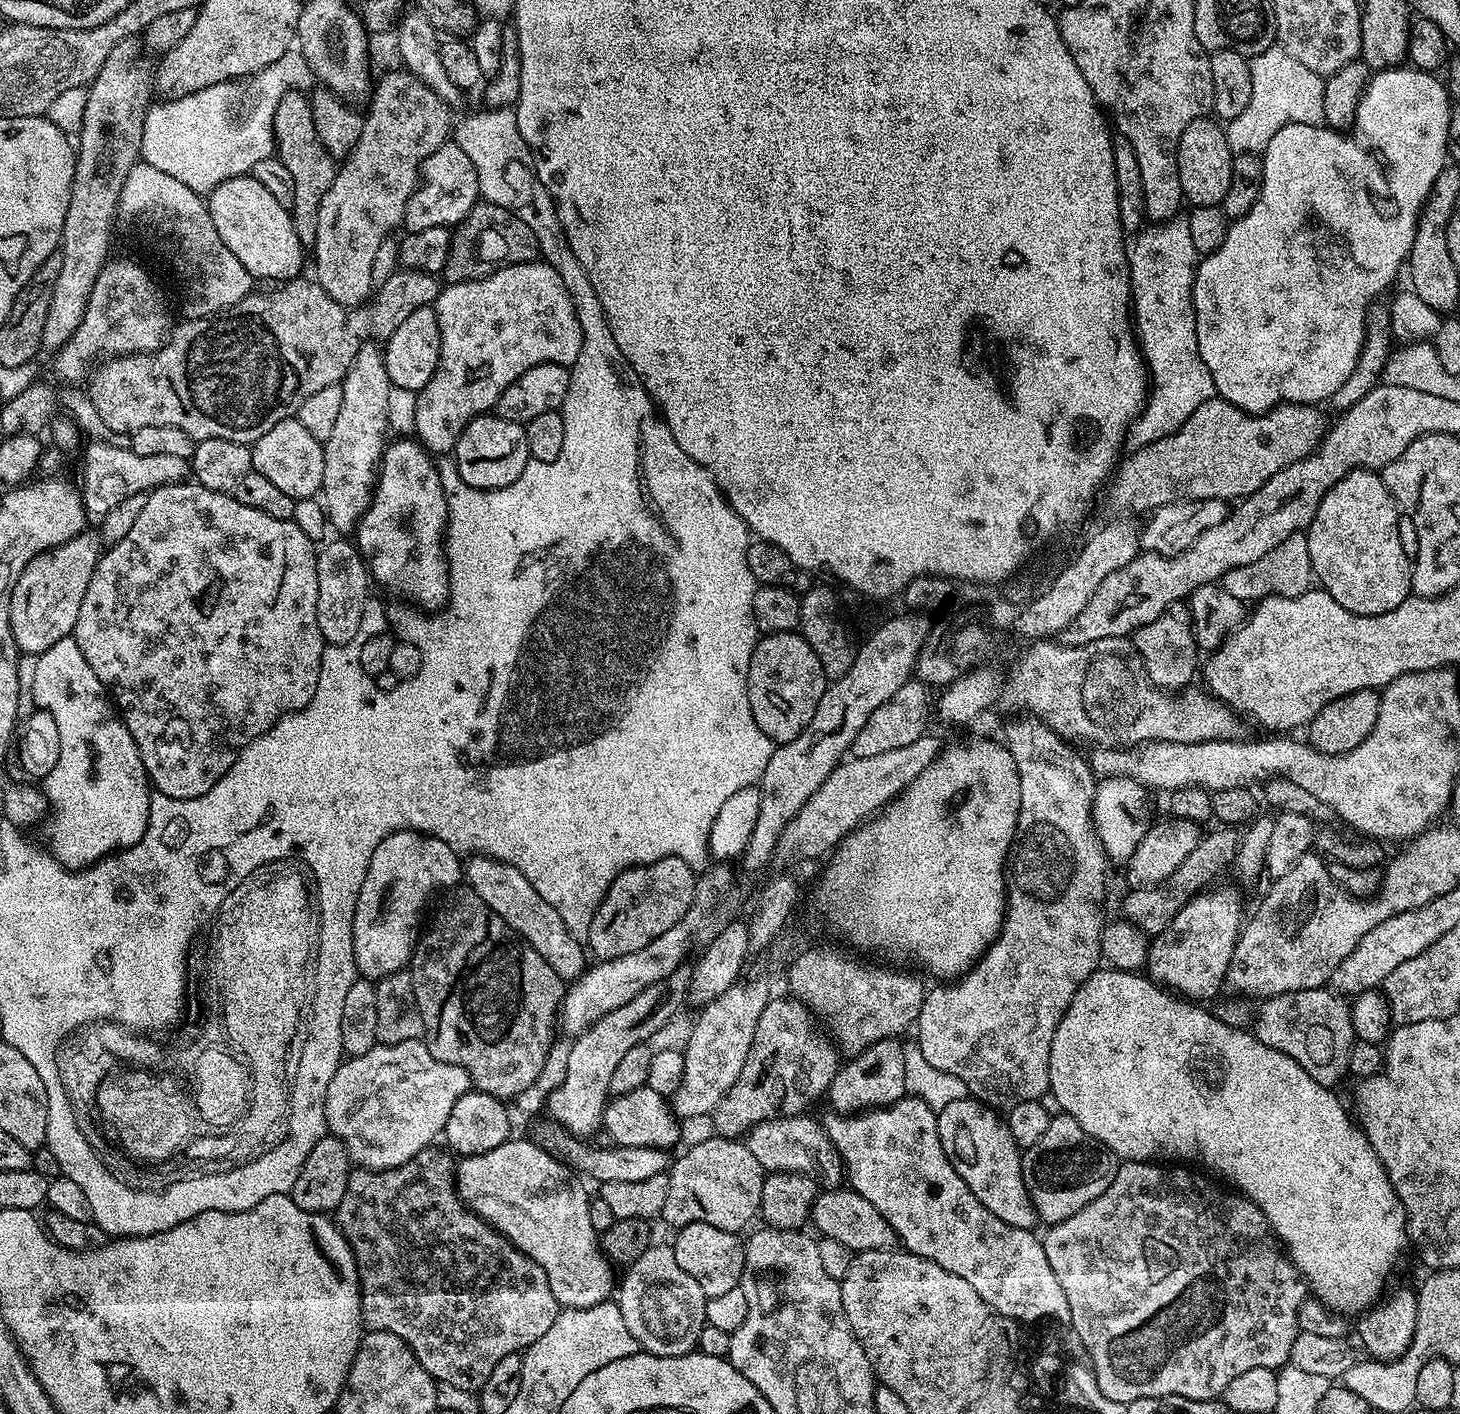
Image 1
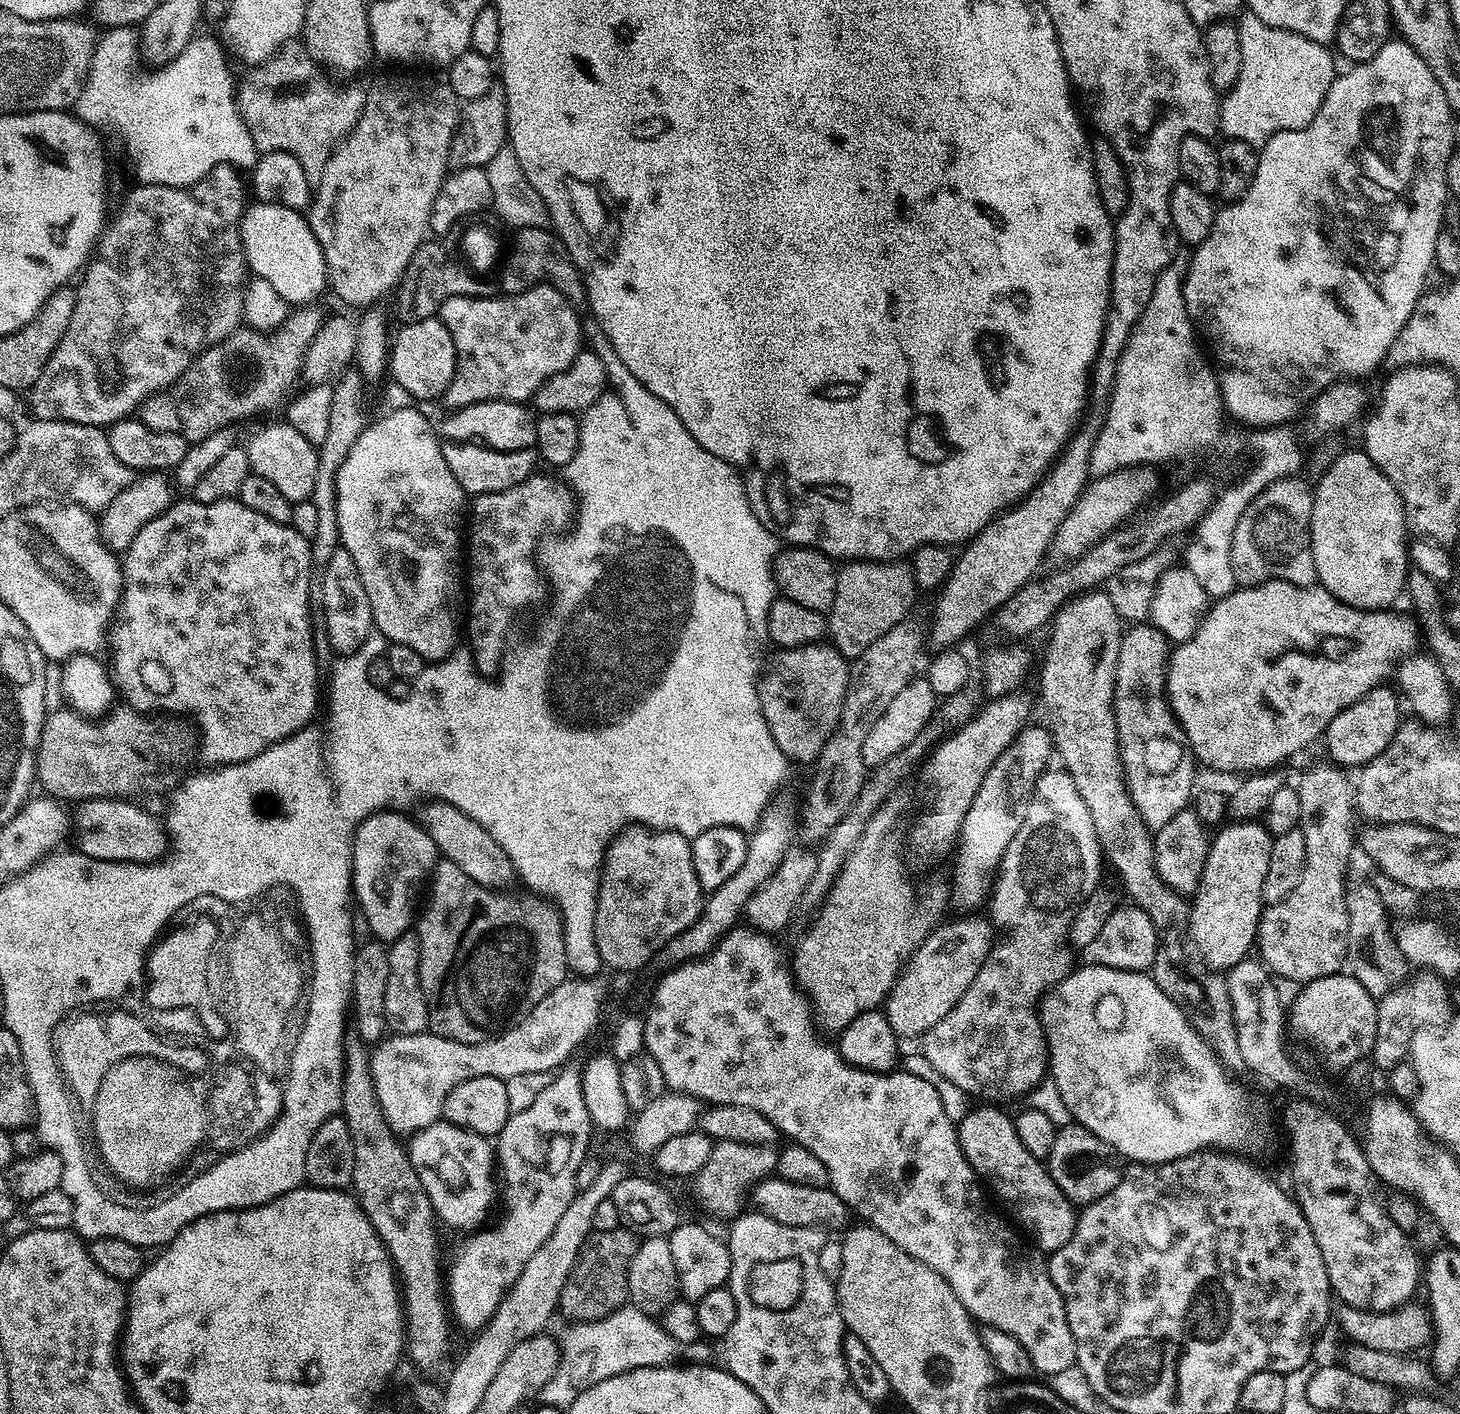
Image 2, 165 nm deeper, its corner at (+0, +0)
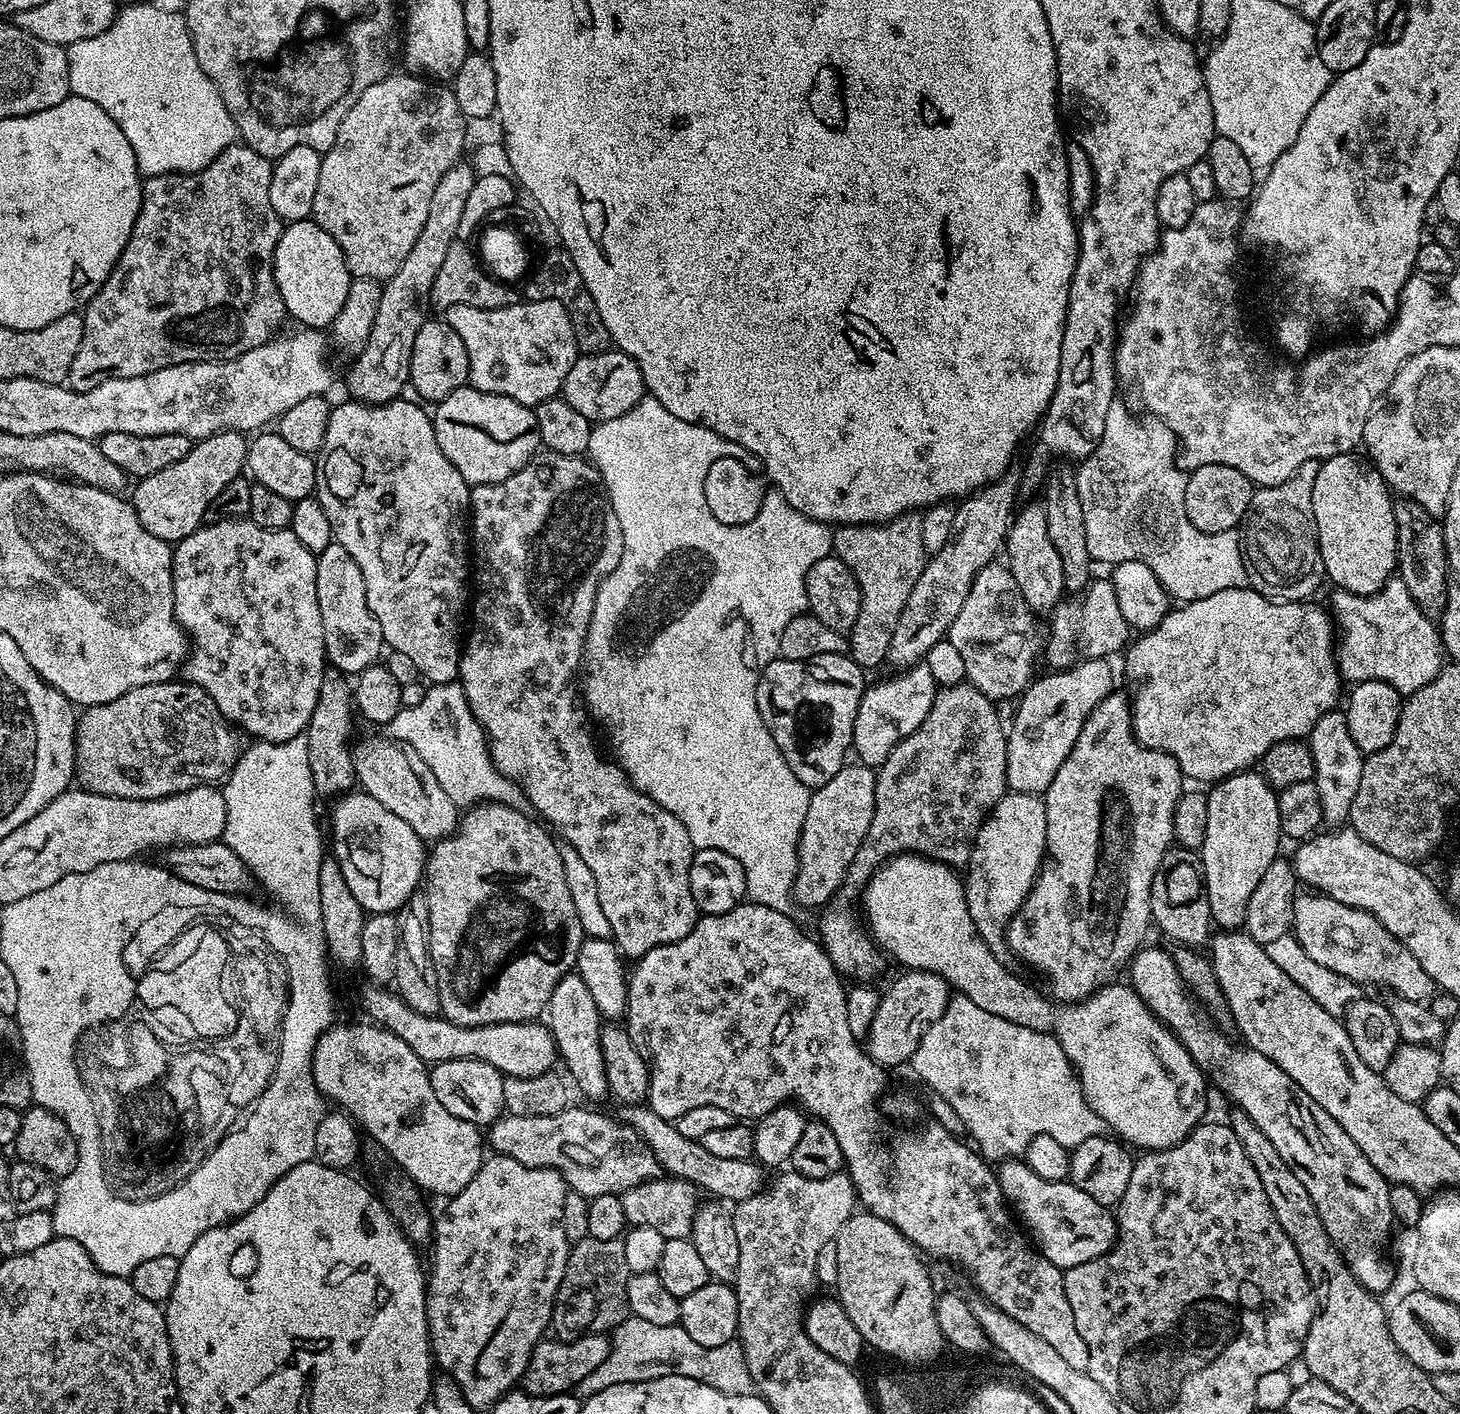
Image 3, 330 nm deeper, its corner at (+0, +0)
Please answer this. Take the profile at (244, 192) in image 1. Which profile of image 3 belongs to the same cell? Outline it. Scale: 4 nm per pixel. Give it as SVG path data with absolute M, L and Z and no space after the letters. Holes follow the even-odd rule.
M293 220L281 231L272 254L272 273L284 303L284 311L304 328L324 330L341 310L351 288L353 275L348 271L342 250L315 220Z

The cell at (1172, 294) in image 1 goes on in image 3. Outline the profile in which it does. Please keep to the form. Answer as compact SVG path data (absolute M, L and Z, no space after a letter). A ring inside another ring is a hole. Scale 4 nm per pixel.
M1123 402L1112 404L1110 414L1106 414L1106 430L1102 434L1102 442L1098 442L1094 454L1087 456L1075 469L1075 474L1078 498L1082 498L1082 514L1086 521L1086 550L1090 550L1093 561L1097 565L1115 566L1122 562L1134 562L1135 560L1146 562L1146 566L1150 566L1150 570L1154 570L1158 582L1162 582L1162 586L1168 592L1169 597L1176 602L1201 600L1202 598L1210 598L1210 594L1218 594L1218 590L1245 587L1248 575L1244 569L1241 533L1236 528L1231 528L1225 532L1203 532L1202 529L1194 527L1190 522L1190 518L1186 514L1188 478L1185 469L1178 466L1178 441L1172 432L1172 427L1166 421L1161 420L1160 417L1144 414L1144 417L1139 420L1138 417L1131 416L1128 413L1128 408Z

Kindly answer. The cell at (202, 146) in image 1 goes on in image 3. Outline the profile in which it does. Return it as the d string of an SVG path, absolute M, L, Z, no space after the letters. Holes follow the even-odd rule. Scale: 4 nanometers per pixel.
M132 4L129 8L121 7L116 13L116 21L107 28L102 34L98 34L94 38L86 38L74 42L67 49L69 64L69 90L73 96L81 96L90 102L94 102L94 106L100 106L114 120L118 122L118 126L122 134L126 134L126 142L130 142L130 146L136 155L136 168L140 171L141 177L161 176L162 174L170 174L171 172L197 172L202 170L207 164L218 154L225 152L231 144L237 143L238 133L234 118L230 118L230 114L226 110L226 106L222 102L222 94L218 94L216 88L172 88L172 84L208 84L207 80L200 80L200 73L203 72L202 66L198 65L198 58L194 54L194 46L192 39L188 33L188 27L184 25L183 15L167 12L164 8L159 8L156 4Z

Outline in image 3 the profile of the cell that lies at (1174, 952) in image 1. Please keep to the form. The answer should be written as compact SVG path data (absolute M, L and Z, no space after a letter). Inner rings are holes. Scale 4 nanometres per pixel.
M1256 770L1227 776L1211 791L1207 793L1206 838L1198 850L1200 865L1204 868L1204 889L1210 902L1213 925L1220 930L1236 930L1243 925L1246 918L1246 902L1250 902L1250 894L1254 894L1262 874L1266 874L1270 862L1274 862L1281 855L1278 792Z

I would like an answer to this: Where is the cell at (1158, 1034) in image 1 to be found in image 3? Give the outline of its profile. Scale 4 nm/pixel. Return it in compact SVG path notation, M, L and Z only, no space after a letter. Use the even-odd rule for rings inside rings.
M915 854L894 856L878 868L862 893L866 927L877 948L891 959L893 956L901 964L901 969L938 974L959 995L970 998L974 1006L982 1006L982 1010L990 1014L998 1014L1000 1018L1030 1030L1048 1032L1062 1046L1066 1058L1072 1063L1082 1086L1082 1094L1094 1114L1098 1114L1098 1118L1102 1118L1111 1131L1113 1128L1117 1132L1113 1133L1125 1145L1160 1152L1181 1144L1193 1128L1205 1119L1204 1111L1208 1108L1208 1100L1204 1097L1205 1073L1201 1072L1194 1058L1190 1058L1186 1046L1182 1046L1180 1039L1144 1005L1142 998L1138 998L1127 983L1113 982L1075 1004L1061 1004L1043 991L1040 993L1031 988L1026 981L1019 980L1007 963L994 958L986 942L977 935L967 909L967 898L964 897L965 881L960 876L956 877L956 872L955 867Z

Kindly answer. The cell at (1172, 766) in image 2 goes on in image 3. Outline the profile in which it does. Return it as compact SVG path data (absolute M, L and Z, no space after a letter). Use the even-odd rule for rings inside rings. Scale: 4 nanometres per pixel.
M1119 690L1109 692L1107 698L1088 715L1087 722L1078 734L1078 742L1074 742L1074 750L1070 750L1058 774L1054 774L1054 782L1050 782L1047 792L1043 793L1042 799L1046 810L1046 838L1048 839L1047 855L1050 860L1052 856L1052 865L1041 867L1024 904L1009 921L1007 927L1007 942L1011 955L1016 960L1017 958L1025 960L1030 967L1037 968L1044 975L1044 980L1048 983L1046 992L1051 999L1061 1004L1075 1004L1078 1000L1094 995L1099 988L1105 988L1107 984L1113 983L1119 977L1116 975L1119 974L1120 967L1123 964L1125 967L1145 943L1144 935L1147 934L1152 924L1150 890L1154 882L1154 874L1158 874L1158 866L1162 858L1167 854L1168 849L1173 847L1174 810L1185 788L1186 777L1180 771L1175 758L1156 748L1147 748L1145 744L1137 740L1136 731L1132 728L1132 706L1129 697L1127 695L1124 697ZM1100 844L1104 844L1104 856L1100 856L1100 860L1088 860L1088 856L1096 856L1096 852L1100 852ZM1088 872L1096 872L1095 883L1089 883Z

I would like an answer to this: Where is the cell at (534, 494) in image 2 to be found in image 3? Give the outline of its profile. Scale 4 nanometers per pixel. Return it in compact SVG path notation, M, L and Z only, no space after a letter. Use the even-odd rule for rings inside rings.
M541 450L532 457L529 464L522 466L522 470L518 470L518 474L497 484L475 485L470 492L470 556L474 561L474 591L470 596L472 629L469 630L468 636L466 632L466 639L462 644L458 680L464 689L474 718L480 723L480 727L484 729L489 739L488 751L492 754L492 763L504 776L518 785L523 799L529 800L536 807L535 815L545 825L552 824L551 831L557 837L560 835L565 840L563 843L575 850L578 858L586 862L586 866L590 866L590 874L594 874L594 886L598 890L598 903L602 905L602 914L606 914L606 922L610 922L611 939L620 949L621 957L635 962L658 946L686 938L686 934L694 930L698 909L694 902L694 894L690 894L688 867L694 849L686 826L682 826L682 822L678 822L678 818L670 814L670 810L658 806L658 802L651 800L645 792L633 788L628 783L627 774L615 763L607 764L596 753L596 744L588 737L587 730L580 725L580 716L576 713L578 696L577 693L576 696L572 693L572 675L575 672L577 675L582 664L582 641L588 632L588 623L596 601L596 590L601 580L609 576L618 566L623 549L624 539L620 533L618 518L606 503L599 474L584 456L567 456Z

